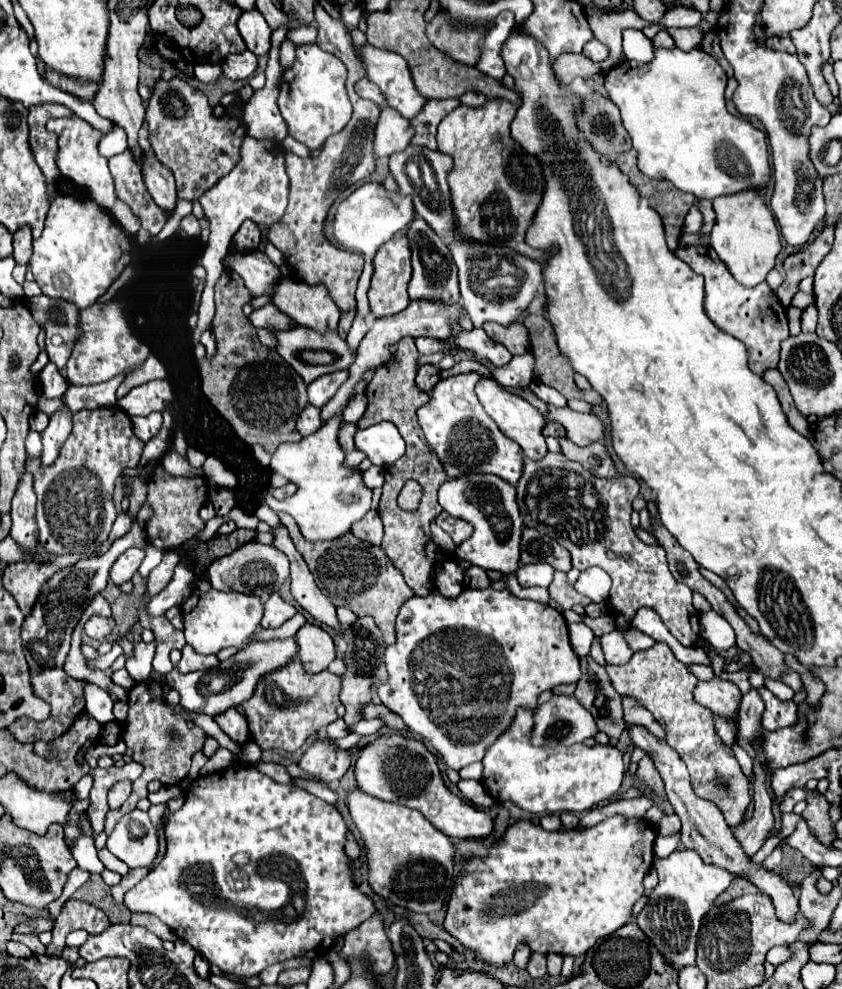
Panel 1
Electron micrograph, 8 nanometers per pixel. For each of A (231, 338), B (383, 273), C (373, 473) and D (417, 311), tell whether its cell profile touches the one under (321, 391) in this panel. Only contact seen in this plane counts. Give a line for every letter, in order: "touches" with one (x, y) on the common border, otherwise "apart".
A: touches (307, 394)
B: apart
C: apart
D: touches (336, 390)

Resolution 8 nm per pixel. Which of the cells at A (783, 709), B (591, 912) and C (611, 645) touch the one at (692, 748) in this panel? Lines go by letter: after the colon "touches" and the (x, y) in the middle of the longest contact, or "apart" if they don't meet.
A: apart
B: apart
C: touches (623, 663)

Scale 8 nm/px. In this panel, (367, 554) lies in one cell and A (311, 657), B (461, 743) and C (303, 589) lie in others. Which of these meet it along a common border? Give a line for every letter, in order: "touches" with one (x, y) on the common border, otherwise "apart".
A: apart
B: touches (395, 621)
C: touches (308, 566)

